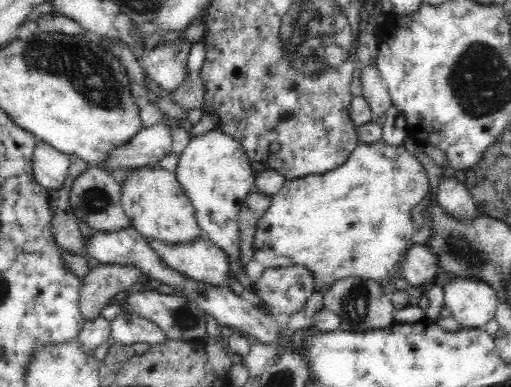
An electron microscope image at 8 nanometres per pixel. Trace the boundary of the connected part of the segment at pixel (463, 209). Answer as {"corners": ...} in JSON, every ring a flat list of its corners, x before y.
{"corners":[[454,176,441,178,435,197,445,212,460,220,471,220,478,212,464,182]]}

